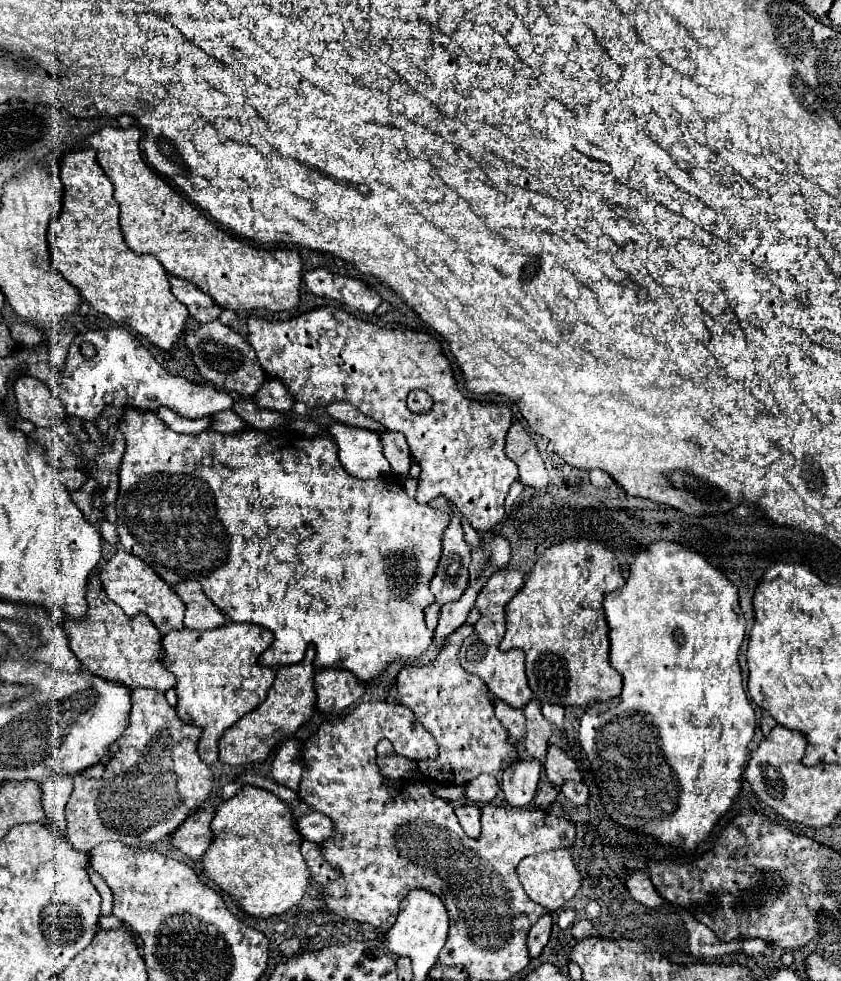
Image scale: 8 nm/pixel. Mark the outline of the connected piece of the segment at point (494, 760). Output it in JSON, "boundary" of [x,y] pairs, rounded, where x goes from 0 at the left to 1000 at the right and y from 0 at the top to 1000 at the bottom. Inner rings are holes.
{"boundary":[[[552,635],[545,639],[523,662],[521,670],[509,680],[480,680],[471,690],[473,715],[490,723],[495,733],[507,741],[521,757],[523,770],[516,776],[499,776],[497,784],[521,798],[556,798],[573,788],[592,790],[602,776],[614,776],[616,764],[604,757],[604,747],[587,731],[587,719],[580,713],[576,694],[559,688],[545,676],[549,653],[561,647],[564,639]]]}

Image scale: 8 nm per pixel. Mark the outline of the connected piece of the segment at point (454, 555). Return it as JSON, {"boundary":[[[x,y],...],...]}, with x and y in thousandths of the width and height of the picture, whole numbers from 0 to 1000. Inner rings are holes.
{"boundary":[[[523,506],[511,511],[510,516],[530,521],[535,524],[535,535],[533,535],[533,539],[528,541],[528,549],[526,549],[526,556],[528,556],[526,570],[523,570],[521,582],[518,582],[518,586],[516,586],[514,594],[511,594],[511,602],[516,604],[518,613],[516,613],[514,619],[507,621],[507,637],[516,643],[516,641],[518,641],[518,635],[521,635],[523,619],[530,617],[530,615],[535,615],[535,613],[542,613],[542,611],[549,607],[552,598],[556,598],[556,588],[559,588],[559,584],[556,584],[556,576],[559,576],[559,560],[556,560],[556,556],[552,554],[552,541],[549,541],[547,529],[545,529],[545,525],[540,525],[537,519],[534,517],[534,512],[530,511],[528,507]]]}

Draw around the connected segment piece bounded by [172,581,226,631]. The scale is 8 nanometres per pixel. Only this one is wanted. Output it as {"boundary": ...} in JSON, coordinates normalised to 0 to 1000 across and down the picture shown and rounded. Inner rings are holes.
{"boundary":[[[233,592],[209,594],[205,598],[205,602],[209,602],[214,607],[214,611],[221,615],[221,625],[219,625],[221,641],[243,643],[243,641],[264,639],[269,635],[266,625],[259,623],[257,617],[252,617],[252,613],[243,607],[238,594],[233,594]]]}

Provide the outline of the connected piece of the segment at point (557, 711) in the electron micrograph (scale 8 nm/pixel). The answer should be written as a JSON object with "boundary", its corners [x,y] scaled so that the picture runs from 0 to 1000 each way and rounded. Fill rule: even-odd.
{"boundary":[[[647,717],[644,727],[647,727],[647,731],[649,731],[649,733],[654,733],[663,743],[668,743],[668,745],[671,745],[671,721]]]}

